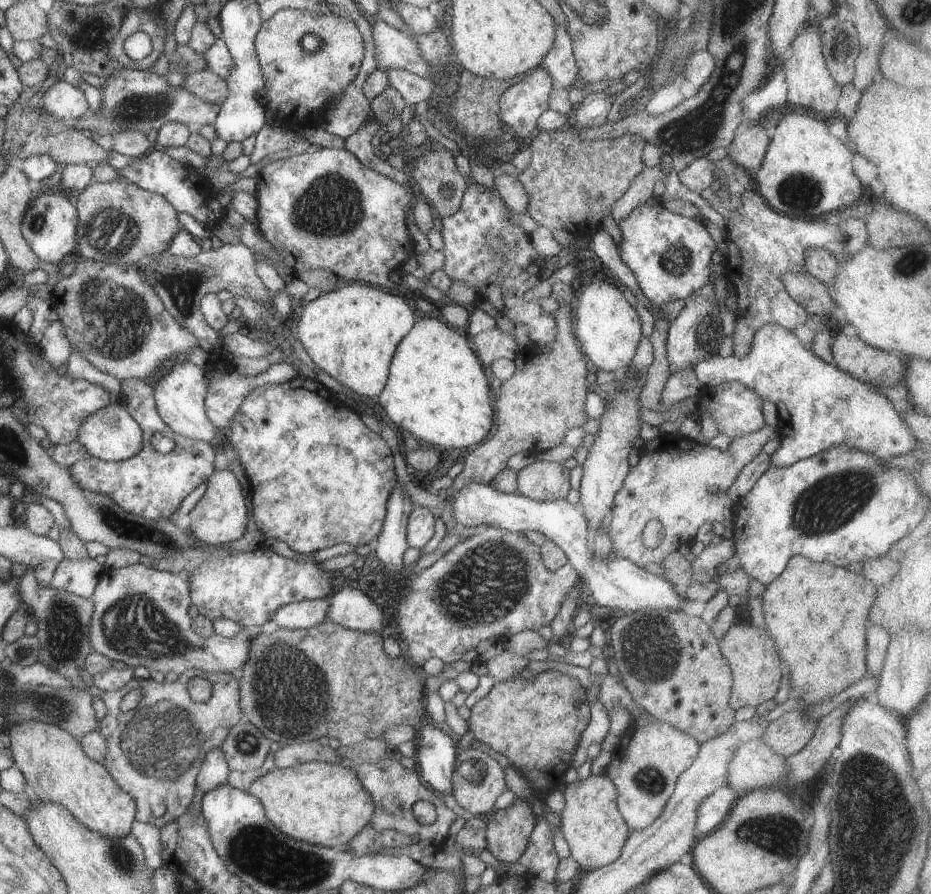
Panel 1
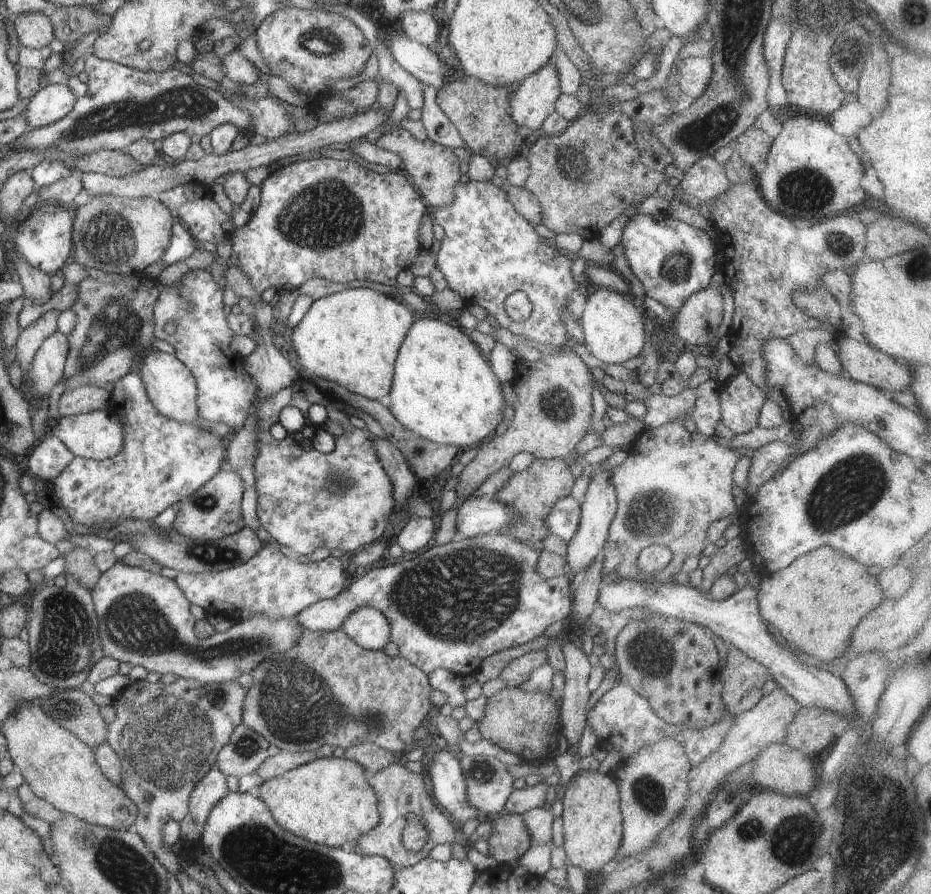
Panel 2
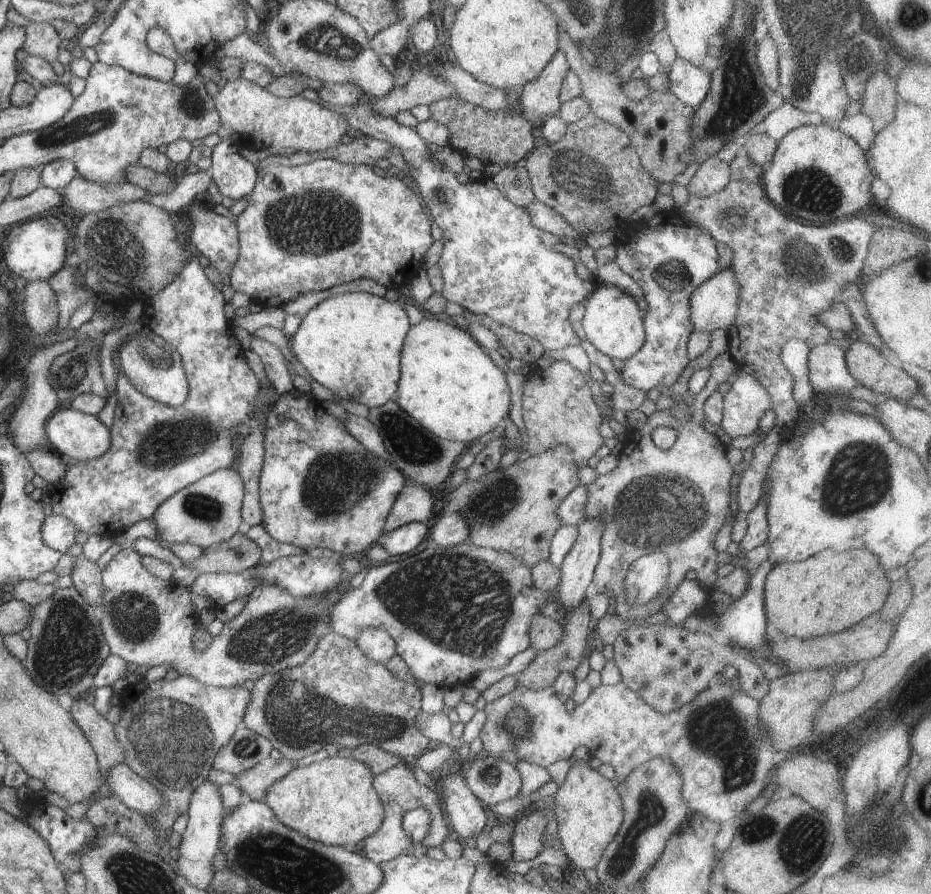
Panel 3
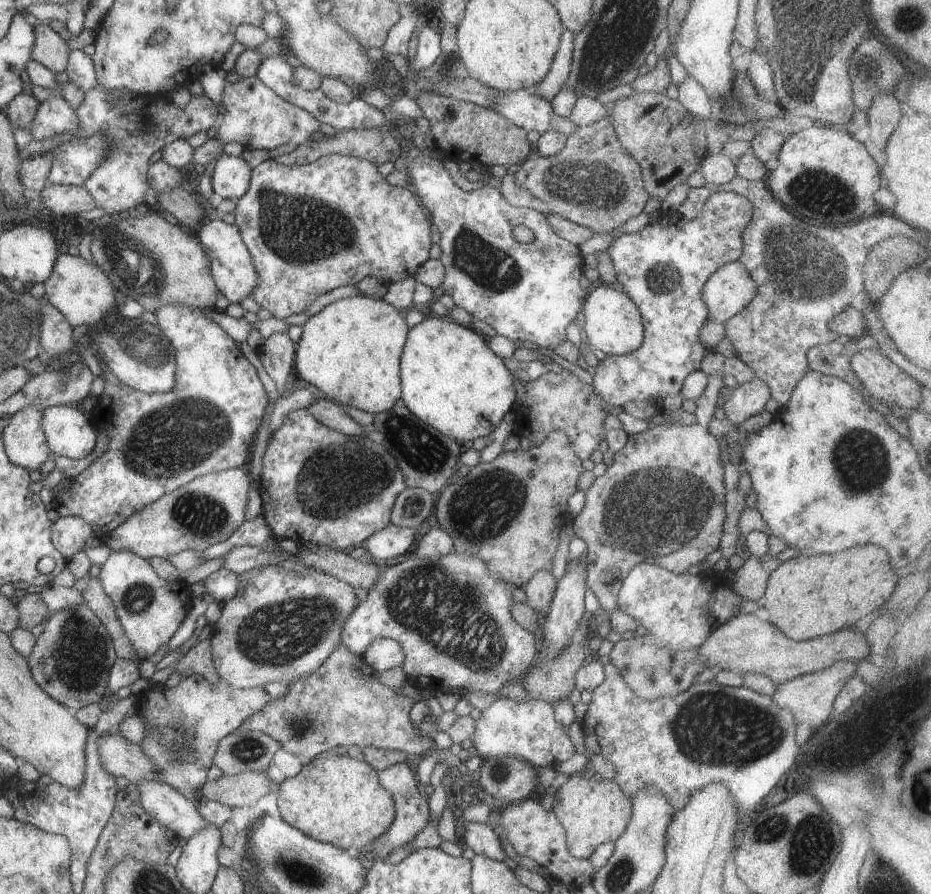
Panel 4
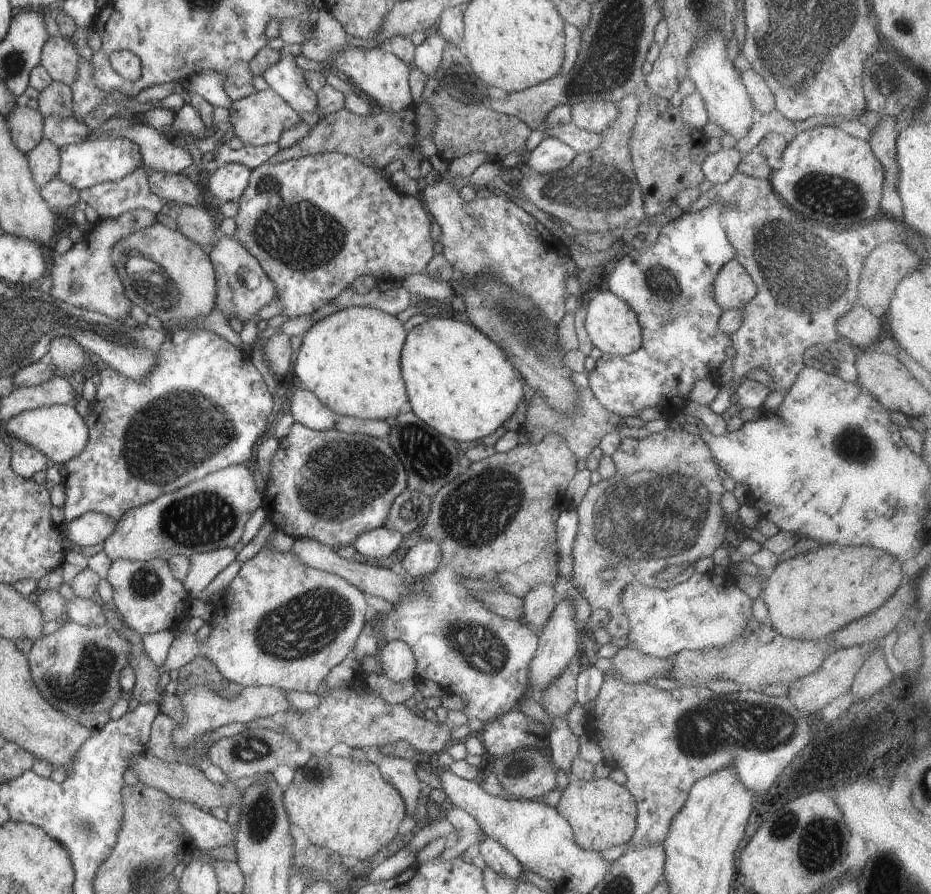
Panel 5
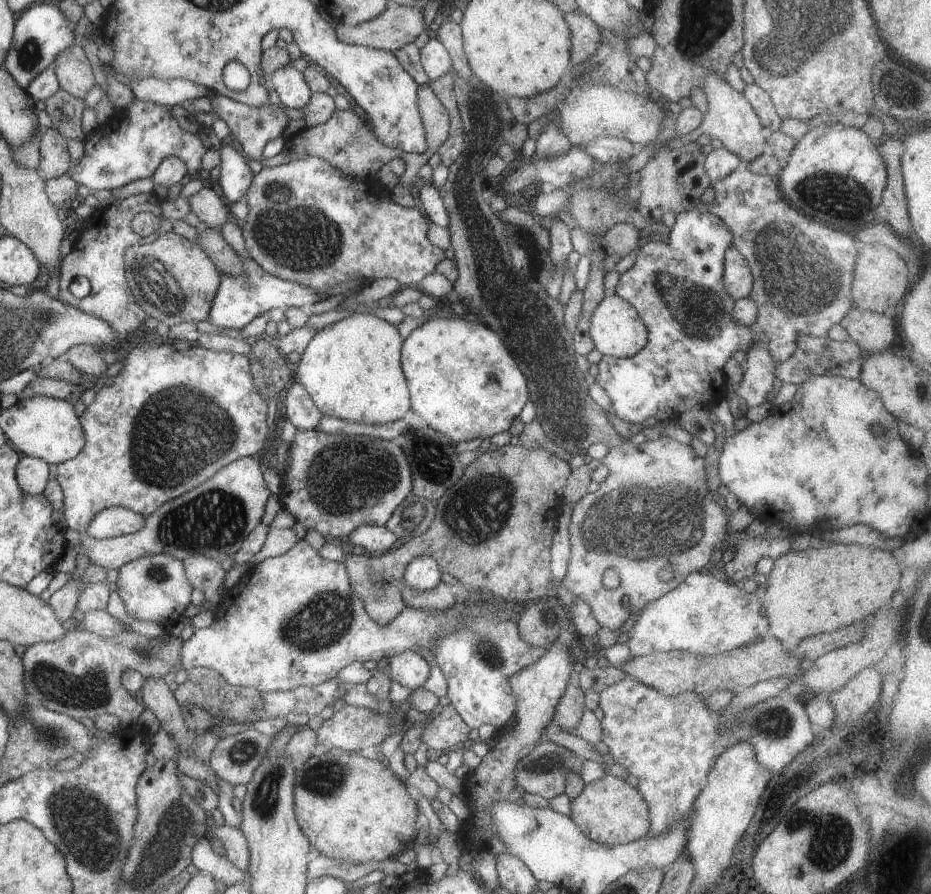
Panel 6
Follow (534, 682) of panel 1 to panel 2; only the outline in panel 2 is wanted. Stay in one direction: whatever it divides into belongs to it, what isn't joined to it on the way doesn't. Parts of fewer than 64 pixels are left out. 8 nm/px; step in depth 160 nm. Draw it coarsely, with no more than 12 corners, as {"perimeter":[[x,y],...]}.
{"perimeter":[[507,686],[487,700],[482,739],[549,759],[558,694]]}

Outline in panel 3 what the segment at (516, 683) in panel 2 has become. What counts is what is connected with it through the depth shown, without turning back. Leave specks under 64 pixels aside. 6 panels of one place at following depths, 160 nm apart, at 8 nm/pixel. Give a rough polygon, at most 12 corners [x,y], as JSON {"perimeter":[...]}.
{"perimeter":[[585,599],[564,618],[564,634],[515,676],[533,691],[574,676],[587,658],[591,612]]}

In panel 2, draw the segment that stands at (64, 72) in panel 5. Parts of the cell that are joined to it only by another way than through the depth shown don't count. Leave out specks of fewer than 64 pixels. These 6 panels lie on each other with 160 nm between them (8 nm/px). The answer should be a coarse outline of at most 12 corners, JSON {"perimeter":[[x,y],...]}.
{"perimeter":[[44,12],[21,14],[14,22],[20,46],[48,47],[56,37]]}

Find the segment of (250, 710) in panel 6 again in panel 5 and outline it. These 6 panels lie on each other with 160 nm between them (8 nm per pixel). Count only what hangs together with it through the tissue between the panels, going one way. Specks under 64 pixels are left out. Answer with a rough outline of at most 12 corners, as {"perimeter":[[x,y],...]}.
{"perimeter":[[206,658],[180,669],[176,695],[197,685],[224,698],[238,697],[241,685],[226,680]]}

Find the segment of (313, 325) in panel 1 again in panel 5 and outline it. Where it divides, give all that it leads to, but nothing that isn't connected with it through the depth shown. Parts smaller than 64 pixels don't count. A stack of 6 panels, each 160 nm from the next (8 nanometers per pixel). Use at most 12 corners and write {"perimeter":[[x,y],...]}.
{"perimeter":[[352,306],[304,335],[294,374],[338,416],[409,402],[402,320]]}

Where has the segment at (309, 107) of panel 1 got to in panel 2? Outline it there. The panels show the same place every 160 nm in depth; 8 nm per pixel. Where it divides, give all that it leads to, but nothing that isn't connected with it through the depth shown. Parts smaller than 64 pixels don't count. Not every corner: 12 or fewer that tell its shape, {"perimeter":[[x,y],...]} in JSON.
{"perimeter":[[278,9],[254,31],[271,74],[318,100],[373,54],[350,19]]}

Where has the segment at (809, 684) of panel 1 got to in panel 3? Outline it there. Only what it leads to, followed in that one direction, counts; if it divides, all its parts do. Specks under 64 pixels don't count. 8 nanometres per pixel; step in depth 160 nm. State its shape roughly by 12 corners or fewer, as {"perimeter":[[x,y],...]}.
{"perimeter":[[822,550],[765,580],[769,628],[811,639],[878,612],[866,550]]}

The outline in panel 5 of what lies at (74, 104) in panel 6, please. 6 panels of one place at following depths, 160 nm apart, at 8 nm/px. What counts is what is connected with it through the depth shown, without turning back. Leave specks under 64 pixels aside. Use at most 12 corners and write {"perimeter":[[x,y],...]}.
{"perimeter":[[53,81],[38,97],[44,116],[73,117],[72,90]]}

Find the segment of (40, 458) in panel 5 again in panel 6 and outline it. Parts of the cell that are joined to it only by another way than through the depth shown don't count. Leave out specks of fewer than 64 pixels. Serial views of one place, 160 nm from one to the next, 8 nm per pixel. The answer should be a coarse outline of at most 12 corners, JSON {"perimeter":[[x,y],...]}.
{"perimeter":[[22,455],[17,481],[30,496],[41,496],[50,466]]}

